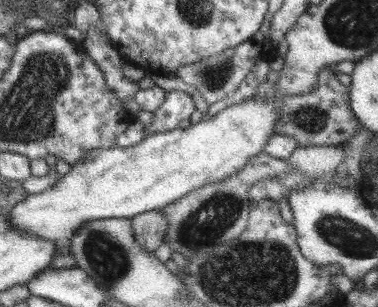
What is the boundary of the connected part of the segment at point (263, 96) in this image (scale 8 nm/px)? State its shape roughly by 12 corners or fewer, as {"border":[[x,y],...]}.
{"border":[[329,66],[313,92],[279,96],[276,72],[256,102],[280,104],[274,132],[300,147],[347,144],[362,127],[350,87]]}

